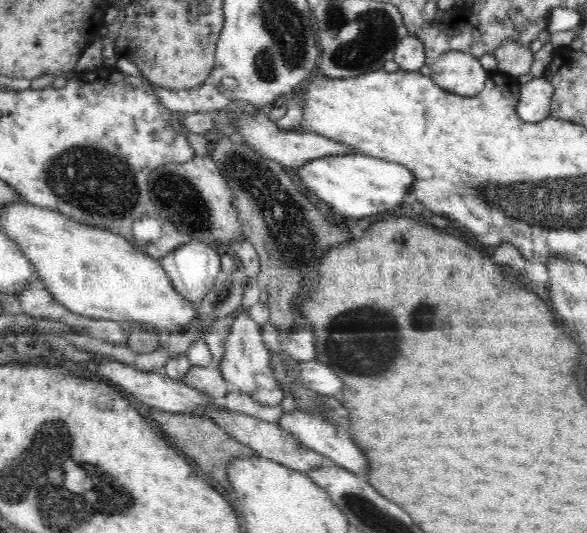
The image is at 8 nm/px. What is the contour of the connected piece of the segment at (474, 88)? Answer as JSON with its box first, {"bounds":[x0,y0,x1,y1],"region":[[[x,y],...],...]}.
{"bounds":[431,49,489,96],"region":[[[455,49],[442,52],[431,70],[434,84],[460,96],[476,96],[482,92],[489,73],[470,52]]]}

